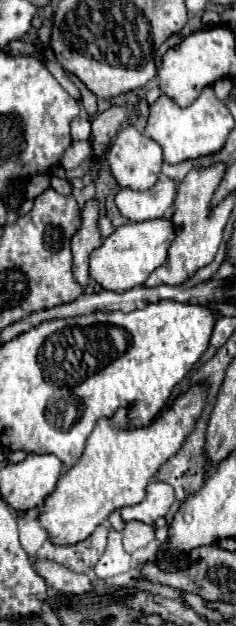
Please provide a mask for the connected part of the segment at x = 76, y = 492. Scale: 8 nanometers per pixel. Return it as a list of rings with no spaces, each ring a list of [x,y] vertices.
[[[193,383],[145,427],[129,427],[127,407],[121,407],[109,419],[99,419],[81,459],[61,475],[55,491],[45,499],[39,521],[49,531],[51,541],[57,545],[83,541],[113,511],[141,503],[145,499],[145,487],[157,475],[159,467],[181,449],[187,435],[195,429],[205,403],[207,385]]]

